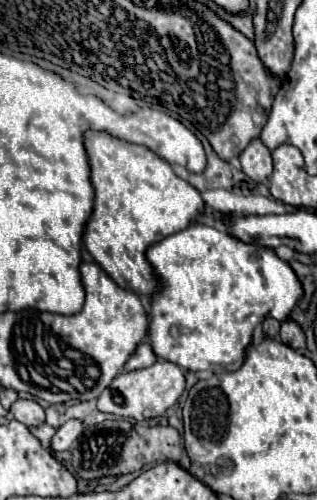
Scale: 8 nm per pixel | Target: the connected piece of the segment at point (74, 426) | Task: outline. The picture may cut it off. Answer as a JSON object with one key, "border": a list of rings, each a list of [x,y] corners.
{"border":[[[77,419],[67,421],[67,423],[61,425],[61,427],[57,429],[57,433],[53,435],[53,439],[51,439],[51,449],[53,449],[55,453],[67,451],[67,449],[79,439],[81,429],[83,429],[83,423],[81,423],[81,421],[77,421]]]}

